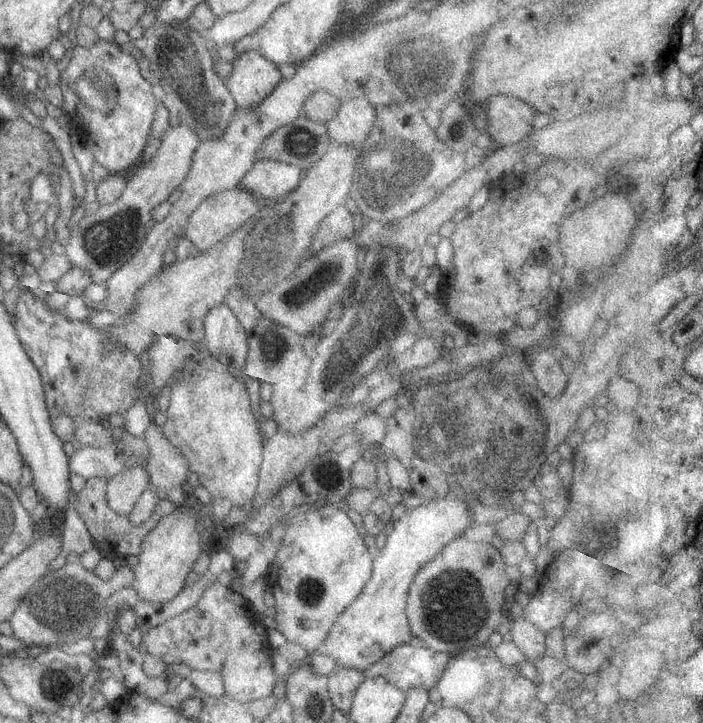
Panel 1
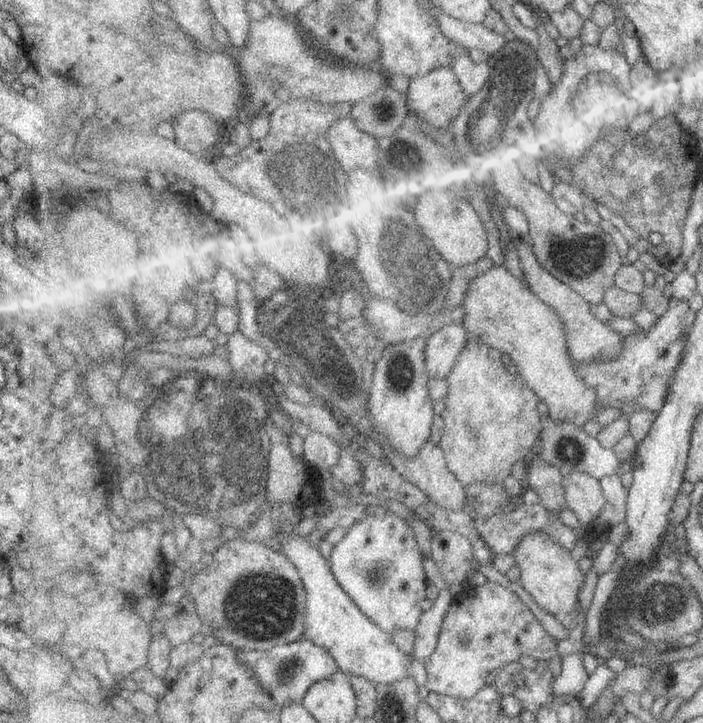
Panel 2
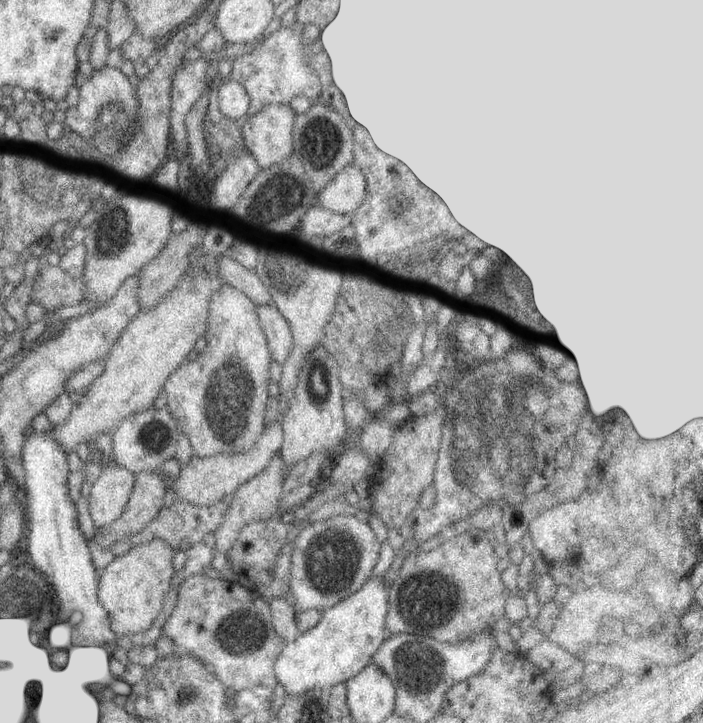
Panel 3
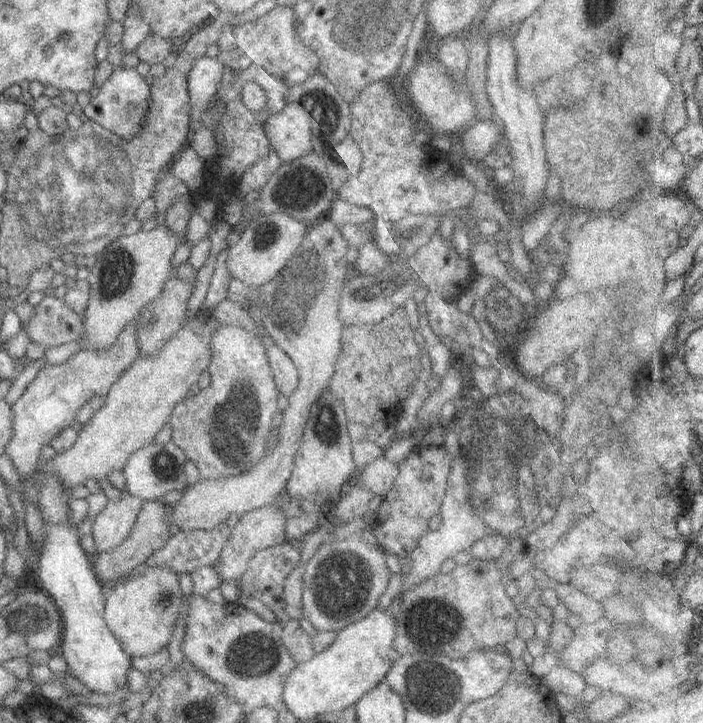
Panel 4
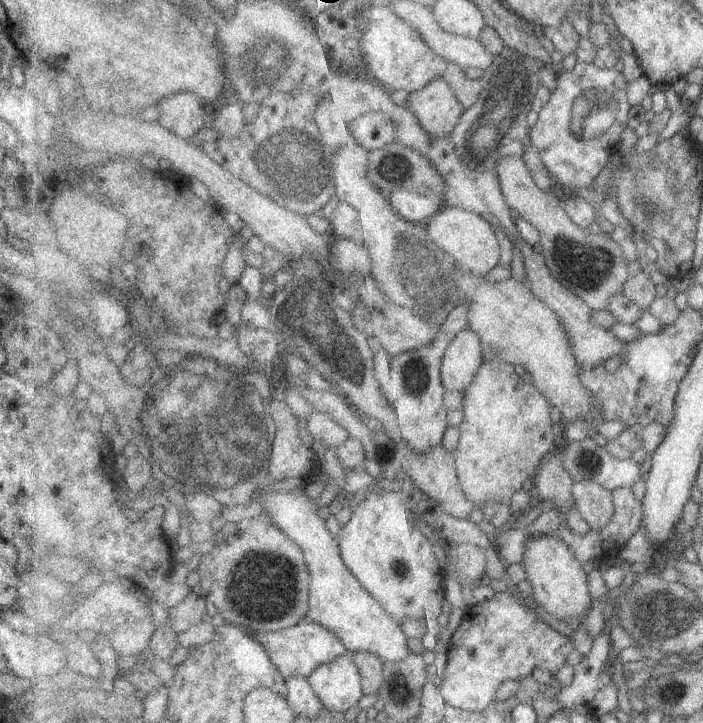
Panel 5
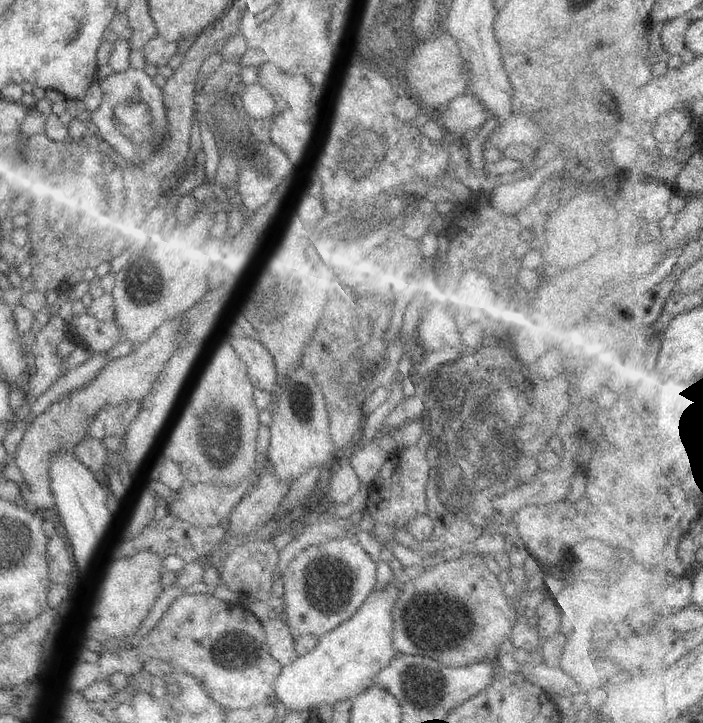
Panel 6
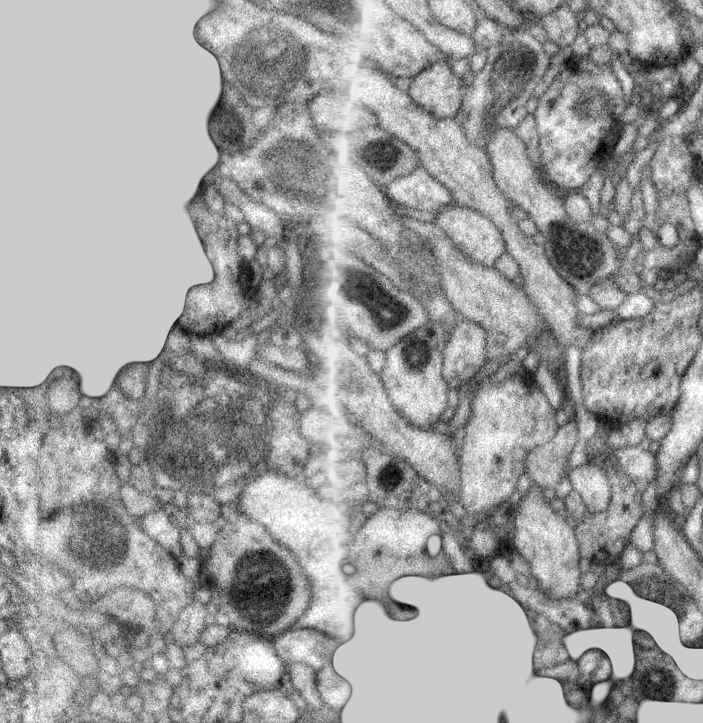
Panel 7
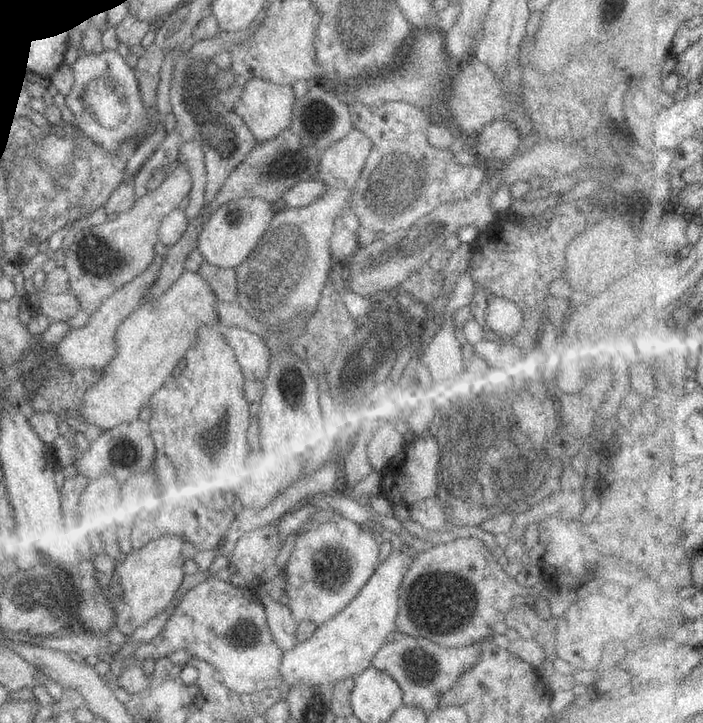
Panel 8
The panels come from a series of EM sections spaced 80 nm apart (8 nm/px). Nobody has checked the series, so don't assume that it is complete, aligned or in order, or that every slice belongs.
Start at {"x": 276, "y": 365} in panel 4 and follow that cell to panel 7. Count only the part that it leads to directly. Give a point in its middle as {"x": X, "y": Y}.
{"x": 466, "y": 353}

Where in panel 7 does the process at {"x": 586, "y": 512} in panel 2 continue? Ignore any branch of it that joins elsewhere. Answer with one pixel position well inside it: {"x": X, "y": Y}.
{"x": 590, "y": 482}

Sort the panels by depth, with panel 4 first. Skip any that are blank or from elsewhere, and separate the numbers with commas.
4, 3, 6, 8, 2, 5, 1, 7

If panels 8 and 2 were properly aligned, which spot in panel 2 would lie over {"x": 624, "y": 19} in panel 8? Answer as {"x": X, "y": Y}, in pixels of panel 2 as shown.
{"x": 75, "y": 14}

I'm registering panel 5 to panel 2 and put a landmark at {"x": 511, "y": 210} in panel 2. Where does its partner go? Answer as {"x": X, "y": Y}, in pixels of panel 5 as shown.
{"x": 521, "y": 223}

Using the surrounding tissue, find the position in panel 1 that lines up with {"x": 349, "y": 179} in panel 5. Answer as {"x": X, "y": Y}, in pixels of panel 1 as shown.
{"x": 335, "y": 187}

